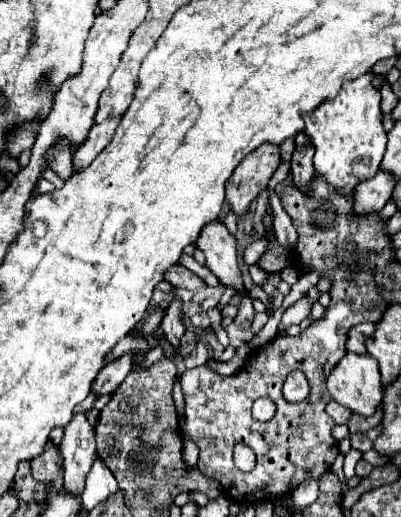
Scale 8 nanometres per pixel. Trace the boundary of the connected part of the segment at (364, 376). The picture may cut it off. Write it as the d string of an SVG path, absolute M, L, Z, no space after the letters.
M347 352L345 358L341 358L339 364L333 368L333 372L329 374L327 390L335 402L345 404L345 408L349 408L351 412L371 416L375 408L381 404L381 396L383 396L383 384L381 384L377 360L373 360L373 356L369 356L367 352L365 354Z

